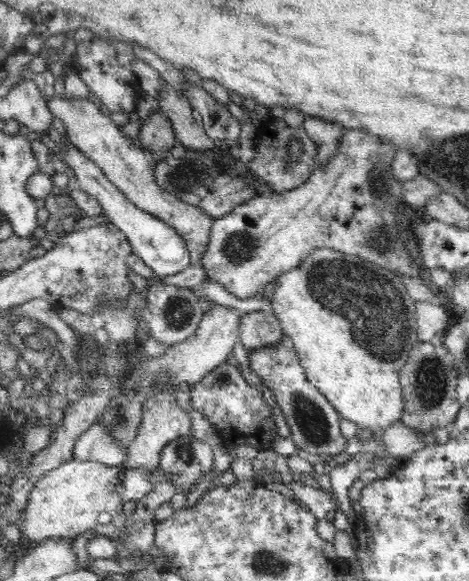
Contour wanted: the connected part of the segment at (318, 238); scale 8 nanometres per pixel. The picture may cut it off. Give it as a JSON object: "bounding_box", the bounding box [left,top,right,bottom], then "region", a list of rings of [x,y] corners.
{"bounding_box":[201,130,421,299],"region":[[[344,130],[339,154],[329,160],[327,167],[317,167],[304,184],[293,190],[251,198],[245,204],[235,206],[233,212],[214,220],[209,246],[201,260],[205,274],[237,298],[251,299],[276,276],[296,269],[309,253],[317,248],[331,248],[367,259],[389,271],[421,279],[421,268],[403,246],[397,225],[396,211],[399,202],[403,201],[403,191],[402,184],[391,175],[396,152],[396,148],[380,136],[376,138],[364,130]]]}

